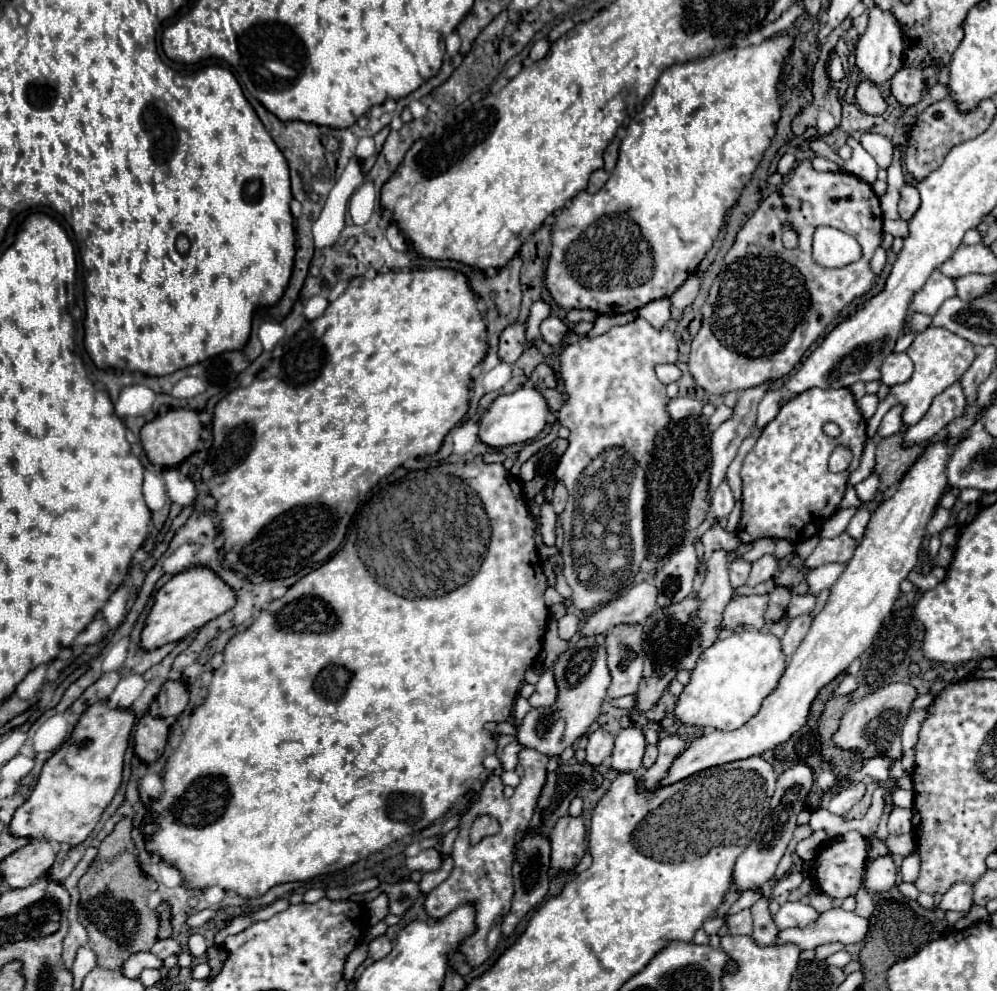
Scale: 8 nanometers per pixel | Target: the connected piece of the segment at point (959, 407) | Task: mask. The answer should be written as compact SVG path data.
M959 382L945 388L931 404L929 412L921 418L919 424L909 426L905 432L905 446L913 446L925 440L933 440L937 434L941 434L949 422L959 418L967 408L967 400L963 394L963 388Z

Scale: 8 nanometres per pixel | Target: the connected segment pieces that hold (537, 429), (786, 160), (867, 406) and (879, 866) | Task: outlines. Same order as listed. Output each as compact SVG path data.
M523 386L523 388L515 390L513 394L499 396L489 406L489 410L485 412L485 416L479 422L479 440L485 442L487 446L493 446L493 448L503 448L503 446L511 446L511 444L531 442L547 426L549 412L551 410L549 410L549 402L545 400L545 396L533 386Z
M783 154L781 160L779 160L779 166L777 166L777 172L783 174L783 176L787 176L795 166L797 166L795 154Z
M865 394L861 400L857 400L857 404L859 404L859 410L861 410L863 418L869 420L869 418L875 414L875 410L877 410L879 398L877 398L875 394Z
M877 856L875 860L871 860L867 868L867 878L863 888L871 894L887 892L895 886L895 880L897 880L897 868L891 856Z

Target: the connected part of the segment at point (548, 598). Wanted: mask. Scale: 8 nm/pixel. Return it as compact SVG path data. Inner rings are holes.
M549 587L545 591L544 594L545 598L545 603L547 606L550 608L555 604L563 604L565 607L568 607L572 604L572 599L571 600L565 600L563 597L561 597L558 592L555 590L554 587Z

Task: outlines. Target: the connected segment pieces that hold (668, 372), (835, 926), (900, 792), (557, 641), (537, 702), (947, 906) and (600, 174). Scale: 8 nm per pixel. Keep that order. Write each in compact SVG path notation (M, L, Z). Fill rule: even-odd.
M661 364L661 366L657 366L655 368L655 372L657 372L657 378L661 378L661 382L663 384L671 384L671 382L675 382L675 380L679 380L679 376L681 376L681 370L679 368L667 368L669 364ZM661 370L665 370L665 372L661 372Z
M831 908L823 912L817 924L811 924L809 928L789 928L779 932L777 942L793 942L803 950L815 950L819 944L827 942L857 944L867 938L869 928L867 918L841 908Z
M898 788L892 796L892 801L897 806L912 809L914 806L914 793Z
M551 618L549 626L547 626L547 632L545 632L545 644L543 644L545 654L547 654L545 660L543 660L543 668L549 668L549 666L557 660L557 656L559 656L561 652L565 652L567 646L569 646L569 642L567 642L567 640L561 640L561 638L557 636L557 620Z
M545 670L535 686L533 696L529 698L529 704L533 708L541 708L541 706L551 706L557 700L557 684L555 684L555 676L551 670Z
M953 884L953 888L949 888L949 890L943 894L939 908L941 908L943 912L949 912L949 910L967 912L967 910L973 906L971 894L973 894L973 888L971 888L969 884Z
M597 170L597 172L593 172L593 176L589 178L587 192L589 192L589 194L595 194L595 192L599 192L599 190L605 186L607 178L609 178L609 174L607 174L605 170Z

